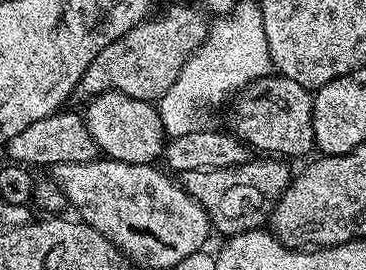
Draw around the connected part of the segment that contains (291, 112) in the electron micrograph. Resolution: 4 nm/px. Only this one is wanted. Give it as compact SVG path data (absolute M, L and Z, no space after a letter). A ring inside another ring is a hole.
M282 75L257 79L230 102L230 132L252 150L259 149L255 151L260 154L274 155L280 159L303 157L315 149L312 96L312 90L301 87L301 83L293 83L293 79Z

